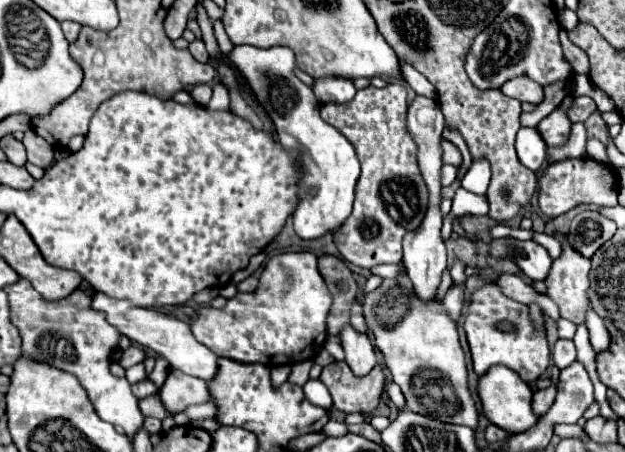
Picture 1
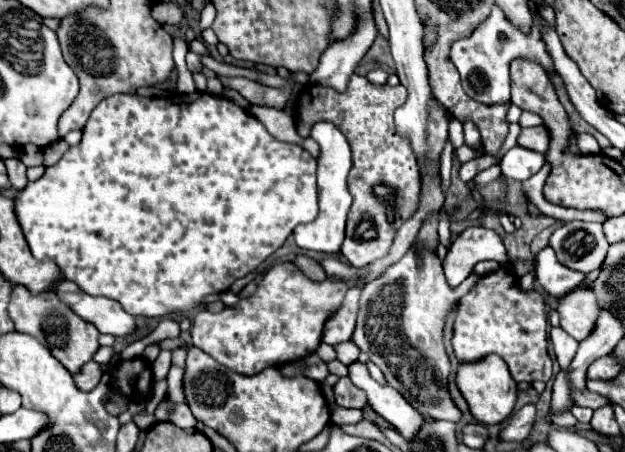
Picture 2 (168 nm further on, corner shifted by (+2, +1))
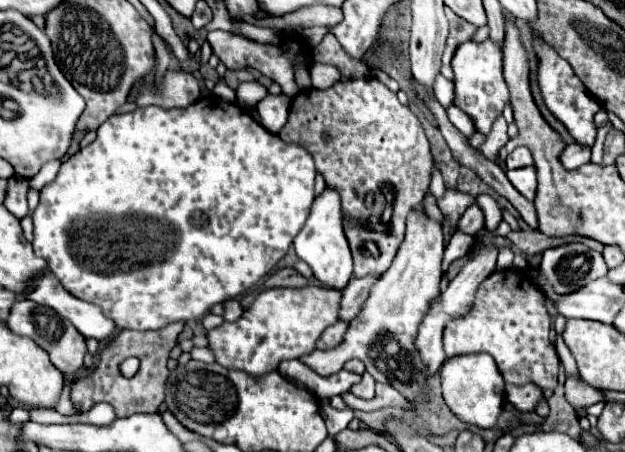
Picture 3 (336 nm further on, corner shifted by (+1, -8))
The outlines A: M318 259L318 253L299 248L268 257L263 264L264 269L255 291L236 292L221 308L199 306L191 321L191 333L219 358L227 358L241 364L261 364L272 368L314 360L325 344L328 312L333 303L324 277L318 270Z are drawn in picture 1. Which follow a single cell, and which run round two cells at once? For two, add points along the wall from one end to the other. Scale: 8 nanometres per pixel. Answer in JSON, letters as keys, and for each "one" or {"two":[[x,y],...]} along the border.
{"A":"one"}

